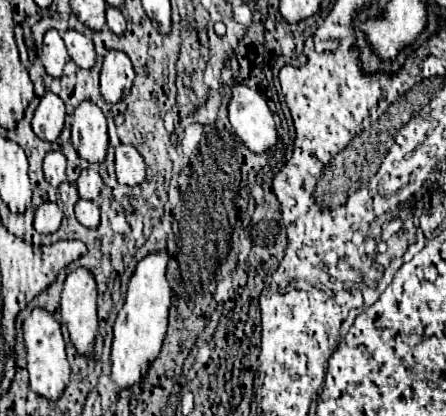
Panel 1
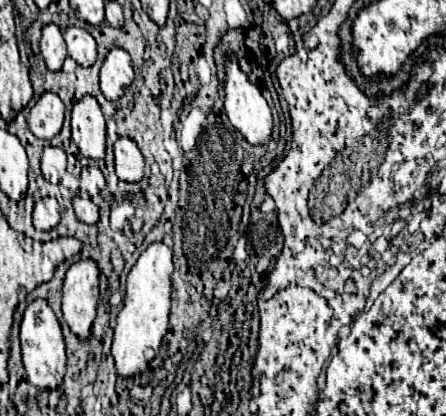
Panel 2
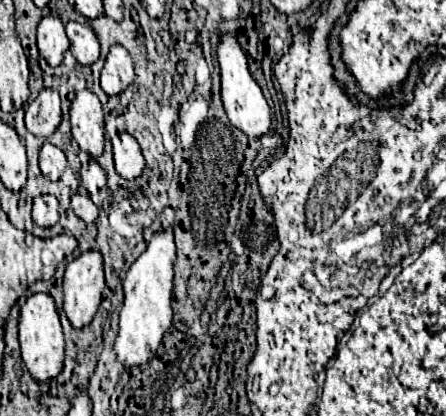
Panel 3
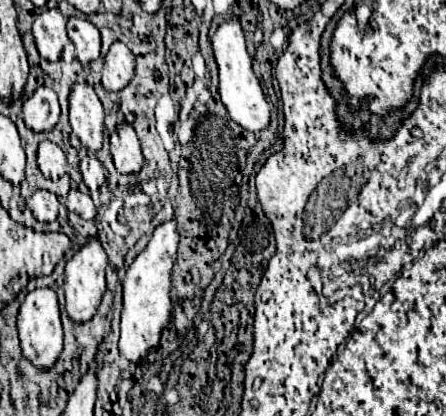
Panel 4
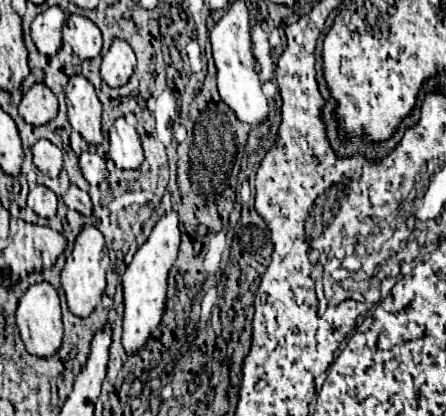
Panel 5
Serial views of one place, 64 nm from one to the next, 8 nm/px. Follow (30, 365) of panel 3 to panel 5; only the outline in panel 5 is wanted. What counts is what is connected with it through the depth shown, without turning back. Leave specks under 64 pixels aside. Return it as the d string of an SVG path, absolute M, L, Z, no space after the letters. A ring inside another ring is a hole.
M48 282L34 284L26 290L26 294L22 296L22 300L18 304L16 324L18 324L20 338L22 338L28 354L38 356L38 358L50 358L60 350L60 344L62 344L62 320L60 320L60 316L62 314L60 314L58 292Z

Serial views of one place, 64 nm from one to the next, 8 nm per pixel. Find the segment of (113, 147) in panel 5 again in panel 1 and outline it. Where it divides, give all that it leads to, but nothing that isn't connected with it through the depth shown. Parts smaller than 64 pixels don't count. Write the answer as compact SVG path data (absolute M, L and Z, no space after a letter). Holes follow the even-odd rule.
M120 144L116 148L116 176L118 182L126 186L140 186L144 182L144 158L134 146Z

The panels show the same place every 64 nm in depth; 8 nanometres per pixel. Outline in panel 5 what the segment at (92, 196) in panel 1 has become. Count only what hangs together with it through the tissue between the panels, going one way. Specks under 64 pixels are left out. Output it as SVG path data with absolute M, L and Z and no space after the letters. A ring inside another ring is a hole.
M82 152L80 154L80 170L82 176L88 180L88 184L96 186L100 184L106 176L106 162L96 154L96 152Z

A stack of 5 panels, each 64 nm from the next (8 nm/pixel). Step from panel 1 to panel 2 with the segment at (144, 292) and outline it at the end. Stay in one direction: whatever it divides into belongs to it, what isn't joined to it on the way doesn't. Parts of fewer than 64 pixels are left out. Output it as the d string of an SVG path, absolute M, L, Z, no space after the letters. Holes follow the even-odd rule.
M154 242L132 266L126 280L124 308L116 318L112 356L116 362L116 374L120 378L134 378L144 372L150 360L158 354L164 334L168 332L168 312L170 312L170 274L172 274L172 248L164 242Z

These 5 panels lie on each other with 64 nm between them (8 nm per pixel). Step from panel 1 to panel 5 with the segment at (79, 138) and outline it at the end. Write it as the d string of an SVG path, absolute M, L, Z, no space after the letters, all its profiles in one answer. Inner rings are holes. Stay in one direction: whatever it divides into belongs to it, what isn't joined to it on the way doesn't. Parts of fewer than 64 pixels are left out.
M74 76L66 84L66 104L70 124L90 146L100 146L102 130L102 104L94 92L94 86L84 76Z

